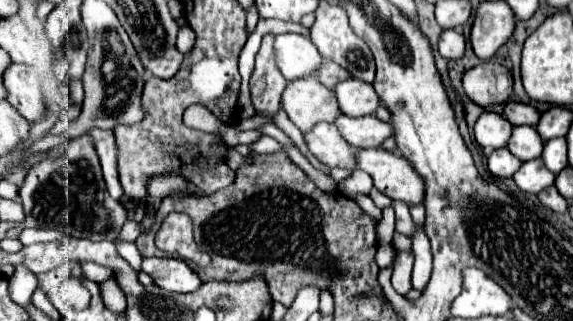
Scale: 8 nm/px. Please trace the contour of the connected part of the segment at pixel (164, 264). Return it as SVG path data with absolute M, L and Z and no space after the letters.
M145 258L143 272L147 272L153 282L169 292L193 292L203 282L181 258Z

